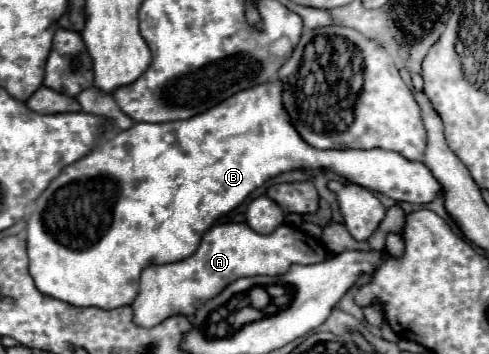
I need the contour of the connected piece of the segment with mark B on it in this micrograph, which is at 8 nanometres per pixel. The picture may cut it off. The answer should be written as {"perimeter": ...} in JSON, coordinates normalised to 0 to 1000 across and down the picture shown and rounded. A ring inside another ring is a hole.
{"perimeter":[[[546,232],[509,254],[493,254],[489,266],[476,266],[472,277],[456,282],[452,294],[436,299],[431,311],[403,322],[399,333],[387,339],[366,339],[366,345],[337,345],[337,350],[297,350],[297,345],[280,345],[272,350],[264,367],[239,373],[227,390],[207,395],[174,446],[166,446],[162,458],[133,469],[125,480],[125,492],[100,520],[100,531],[67,571],[63,605],[55,616],[55,718],[59,718],[59,774],[76,808],[76,819],[92,836],[104,836],[112,847],[137,853],[145,864],[194,864],[194,870],[211,870],[211,876],[231,876],[243,864],[260,864],[276,847],[276,831],[284,825],[284,780],[288,763],[305,746],[342,746],[342,740],[366,740],[374,729],[387,729],[399,712],[399,695],[407,695],[407,672],[415,672],[415,661],[448,621],[448,610],[468,605],[472,593],[481,593],[489,576],[497,576],[497,565],[530,525],[538,525],[550,503],[562,503],[575,486],[591,486],[591,480],[611,480],[620,469],[644,469],[644,475],[665,475],[677,480],[701,503],[710,503],[722,520],[734,520],[742,531],[755,537],[771,537],[812,571],[840,571],[840,576],[873,576],[881,571],[898,542],[902,525],[898,514],[885,503],[885,492],[877,486],[877,475],[865,458],[840,458],[828,452],[820,435],[812,429],[791,429],[779,418],[763,418],[763,424],[648,424],[636,418],[632,407],[624,407],[616,395],[616,384],[607,379],[607,367],[595,356],[587,316],[579,311],[575,294],[575,237],[571,232]]]}

